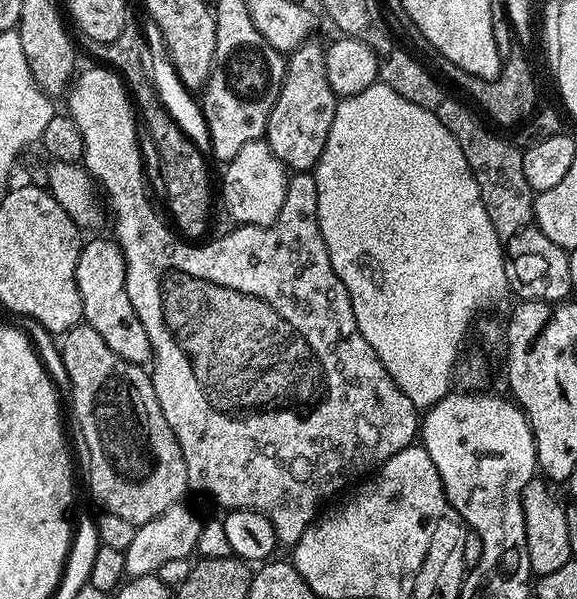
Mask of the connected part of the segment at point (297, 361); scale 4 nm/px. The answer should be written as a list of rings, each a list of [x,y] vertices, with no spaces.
[[[92,66],[96,67],[88,67],[84,72],[81,70],[73,78],[66,95],[66,111],[82,133],[82,166],[102,192],[103,202],[110,212],[110,223],[112,219],[111,234],[124,254],[126,293],[130,297],[130,305],[134,305],[134,313],[146,329],[146,337],[150,337],[150,374],[154,393],[158,397],[158,405],[162,405],[162,417],[166,417],[166,425],[170,425],[182,449],[188,486],[193,492],[201,491],[202,494],[209,495],[220,509],[250,509],[262,513],[270,521],[270,525],[274,525],[277,544],[294,545],[302,537],[302,533],[306,533],[312,520],[317,518],[323,499],[342,490],[351,479],[359,480],[375,472],[387,459],[394,457],[394,453],[417,442],[418,408],[410,401],[410,397],[406,397],[406,393],[402,393],[402,389],[398,389],[398,385],[394,385],[390,373],[386,373],[382,361],[376,356],[374,349],[370,349],[370,341],[362,337],[358,321],[354,321],[354,305],[350,305],[350,293],[346,293],[346,285],[342,285],[338,273],[334,273],[326,241],[322,241],[322,229],[318,225],[318,185],[315,174],[312,171],[302,171],[289,178],[286,201],[282,201],[282,209],[270,225],[236,225],[231,228],[233,231],[226,232],[221,239],[212,239],[209,243],[189,241],[170,229],[167,222],[164,224],[160,220],[159,213],[152,208],[152,203],[144,192],[144,163],[140,160],[140,139],[136,136],[138,115],[124,80],[107,66]]]

